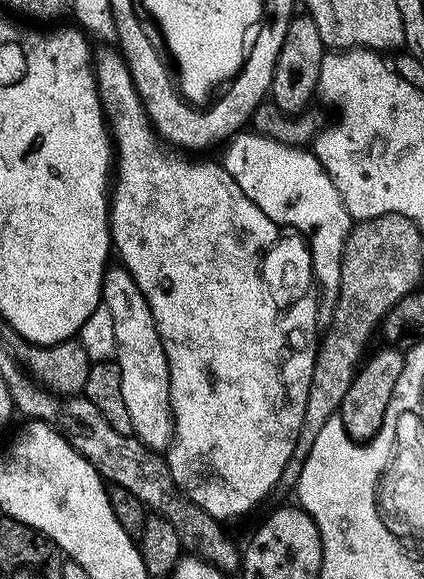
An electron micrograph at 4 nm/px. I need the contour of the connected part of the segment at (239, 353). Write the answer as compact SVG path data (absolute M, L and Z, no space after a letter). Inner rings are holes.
M100 46L97 47L94 52L94 67L96 69L96 85L100 91L100 101L104 107L104 118L108 121L108 126L110 129L110 135L114 145L114 160L118 165L118 171L114 176L114 187L110 192L110 215L112 217L112 242L114 245L115 255L118 257L120 255L119 263L123 267L128 269L129 274L134 278L134 282L138 282L138 290L142 290L142 294L146 294L146 302L150 302L150 310L154 310L154 322L158 322L158 334L162 338L164 343L164 349L166 350L166 358L170 362L170 382L172 383L172 412L176 416L176 434L174 437L174 447L167 453L166 459L168 462L168 467L171 468L174 478L176 479L176 485L186 493L194 503L197 504L202 510L206 510L206 514L210 514L215 518L215 520L221 522L229 522L228 520L240 520L243 516L248 516L276 487L281 487L284 484L284 475L286 470L290 466L290 462L296 459L296 448L300 445L300 433L304 430L304 419L306 418L306 406L308 405L308 399L312 393L312 379L314 378L314 370L316 369L316 359L312 357L312 332L317 335L321 335L322 332L322 313L318 310L316 305L317 297L313 295L314 292L314 281L312 276L304 276L304 292L311 295L308 297L309 308L300 308L300 296L296 296L296 308L288 308L288 312L284 312L284 316L280 316L280 312L276 312L276 306L283 302L283 298L288 296L288 292L284 292L285 284L288 284L288 280L284 280L284 284L276 284L276 280L268 280L268 272L276 272L276 268L268 268L268 252L276 252L276 249L281 249L281 247L286 243L285 233L279 224L275 224L270 218L266 216L246 196L242 190L242 186L238 186L238 182L229 174L227 168L224 167L223 163L216 162L216 164L195 164L192 160L187 160L184 156L172 156L168 157L168 152L166 149L160 145L160 140L156 137L157 129L154 127L153 121L148 115L148 111L144 109L144 100L141 99L138 94L138 90L134 86L134 78L130 74L128 69L128 64L124 61L124 57L120 55L119 51L112 46Z

